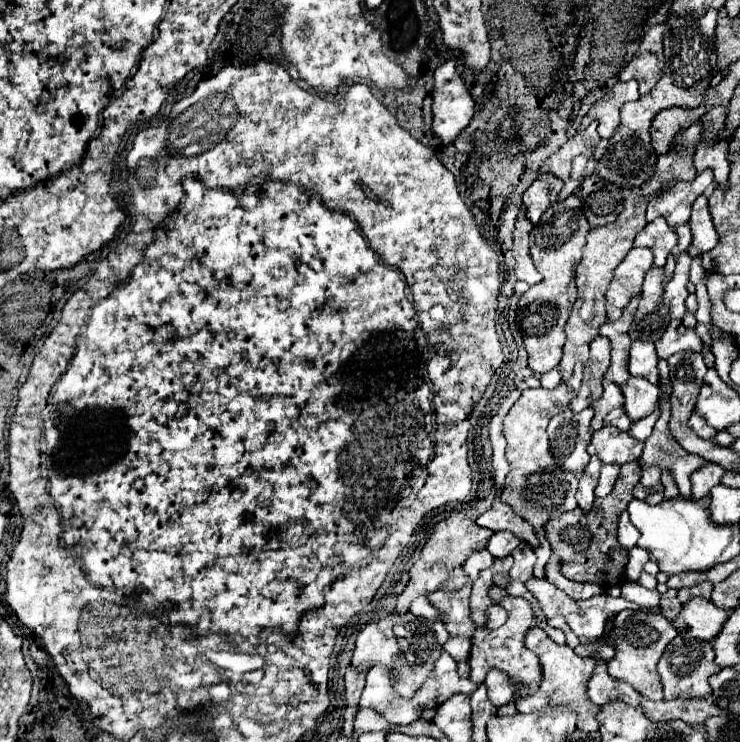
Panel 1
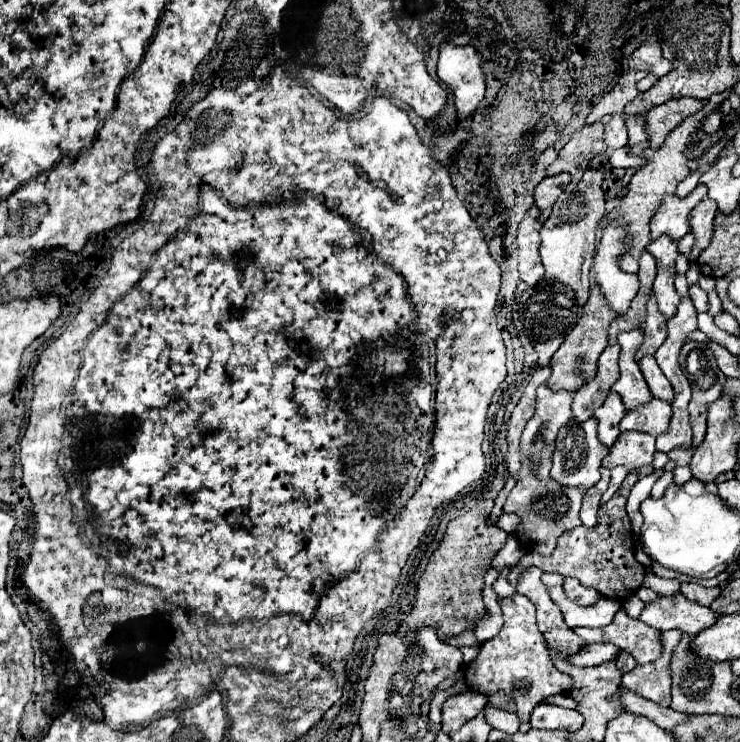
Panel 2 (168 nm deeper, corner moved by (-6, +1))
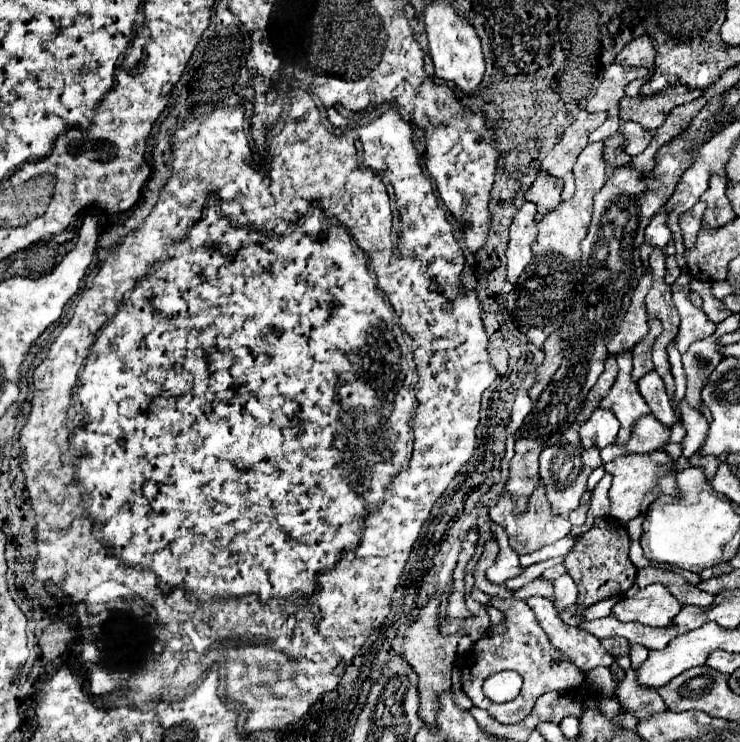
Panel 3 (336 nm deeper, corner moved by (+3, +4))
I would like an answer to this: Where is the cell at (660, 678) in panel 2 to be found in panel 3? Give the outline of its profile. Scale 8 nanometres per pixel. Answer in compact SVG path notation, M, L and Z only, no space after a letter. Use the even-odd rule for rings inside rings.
M632 668L626 670L624 680L618 684L618 698L622 702L622 708L630 712L636 720L644 720L652 714L666 710L664 700L654 688L642 688L638 682L634 682Z

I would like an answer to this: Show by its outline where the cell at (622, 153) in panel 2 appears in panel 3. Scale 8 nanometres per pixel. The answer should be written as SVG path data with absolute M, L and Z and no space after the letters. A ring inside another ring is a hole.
M622 122L620 132L626 136L624 150L630 156L638 156L640 152L644 152L646 146L650 144L652 136L654 136L652 130L646 130L646 128L642 128L640 124L634 124L634 122Z

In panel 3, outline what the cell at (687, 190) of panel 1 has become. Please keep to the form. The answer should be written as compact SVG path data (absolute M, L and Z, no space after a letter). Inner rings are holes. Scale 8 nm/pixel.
M662 210L660 214L656 214L656 216L650 220L650 224L648 224L648 228L646 228L644 244L642 244L642 248L640 248L640 254L642 254L642 262L644 262L644 266L648 264L648 256L652 254L652 250L654 250L654 248L664 250L666 244L670 242L670 238L672 238L670 228L666 226L666 218L668 218L668 212Z

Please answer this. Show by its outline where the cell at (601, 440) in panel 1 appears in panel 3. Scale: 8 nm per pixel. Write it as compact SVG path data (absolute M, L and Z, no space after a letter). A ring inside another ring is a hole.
M664 450L646 454L646 456L620 456L618 460L606 464L606 472L612 474L612 488L610 488L610 502L612 502L612 510L610 516L620 520L620 522L628 522L636 516L640 516L640 506L646 494L666 494L666 496L680 496L678 492L678 484L676 484L676 460L670 458Z

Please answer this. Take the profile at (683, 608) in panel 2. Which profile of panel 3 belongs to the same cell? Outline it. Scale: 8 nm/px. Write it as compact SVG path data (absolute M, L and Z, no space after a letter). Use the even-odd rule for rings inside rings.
M652 584L642 588L632 598L622 598L610 610L610 616L620 622L642 622L646 626L666 626L678 612L682 604L662 586Z

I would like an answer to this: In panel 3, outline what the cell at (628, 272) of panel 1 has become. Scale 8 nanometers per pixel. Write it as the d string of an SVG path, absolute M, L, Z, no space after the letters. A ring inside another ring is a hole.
M648 270L632 294L632 304L618 328L618 334L608 344L608 352L614 356L632 350L648 332L648 314L646 314L644 298L652 286L650 278L652 278L652 272Z

